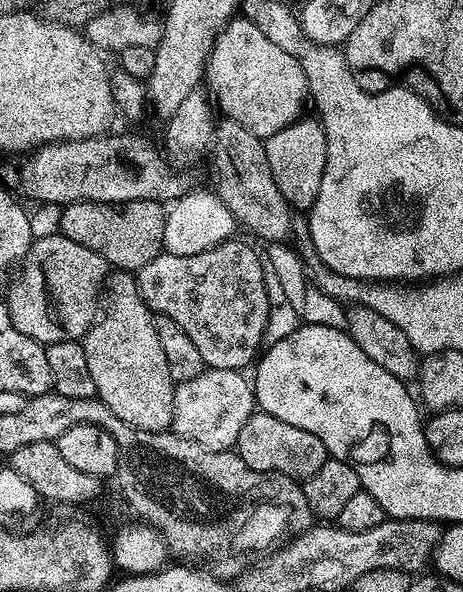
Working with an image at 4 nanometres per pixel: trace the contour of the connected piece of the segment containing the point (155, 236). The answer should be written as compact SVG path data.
M138 200L137 202L69 202L67 206L59 211L60 226L59 233L66 236L66 240L74 240L74 244L82 244L82 248L90 248L94 252L98 252L98 256L102 256L109 267L115 268L120 272L135 272L140 270L146 264L150 264L150 260L154 260L164 250L164 215L165 207L159 201Z

